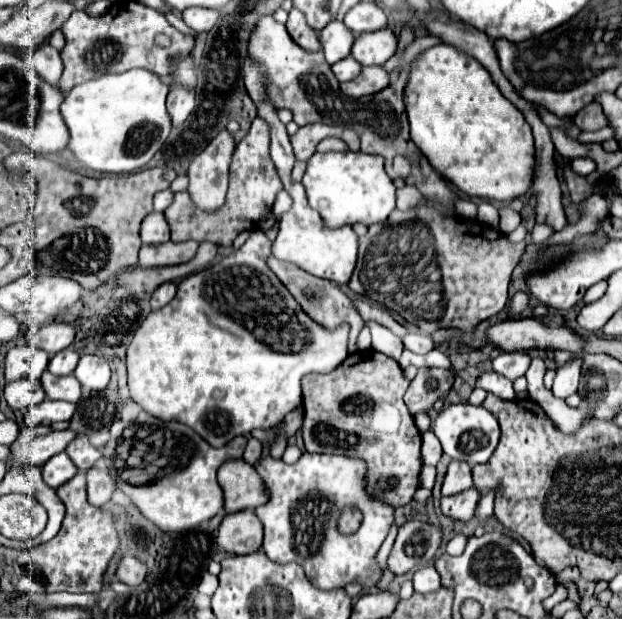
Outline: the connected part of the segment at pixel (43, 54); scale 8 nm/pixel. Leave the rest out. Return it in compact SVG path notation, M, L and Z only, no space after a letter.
M44 43L42 47L38 47L34 51L34 69L38 73L38 77L42 77L42 81L46 81L48 85L58 87L58 77L62 75L62 61L60 61L60 53L56 49L52 49L48 43Z

